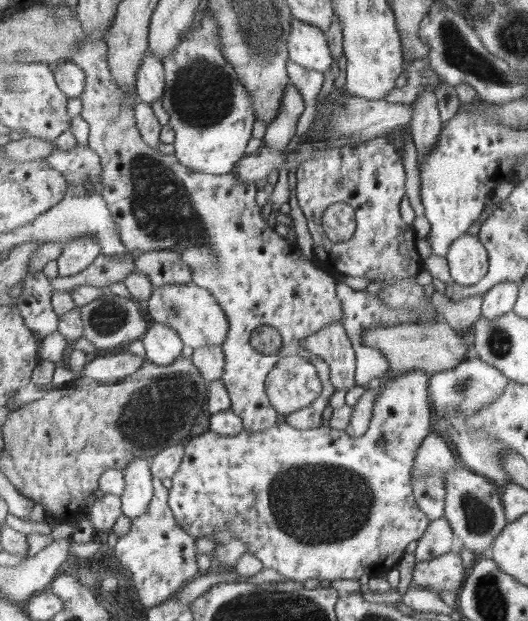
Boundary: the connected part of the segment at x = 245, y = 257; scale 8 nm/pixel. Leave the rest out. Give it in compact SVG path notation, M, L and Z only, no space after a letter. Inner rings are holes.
M106 39L86 40L70 60L79 65L87 75L87 84L80 97L83 101L81 117L89 124L88 144L103 157L103 183L99 190L108 203L112 219L118 223L122 243L129 247L130 252L137 254L165 249L182 253L182 259L192 269L193 282L204 286L216 296L227 313L231 326L228 341L223 345L225 372L222 380L231 397L231 408L242 417L246 431L264 431L274 427L281 419L296 429L318 429L322 425L324 409L334 395L335 385L331 379L331 365L323 357L308 350L302 345L302 341L324 330L333 321L342 322L344 308L337 293L340 280L332 271L326 273L322 268L318 269L312 261L306 261L297 246L278 235L270 227L270 223L266 223L256 203L258 189L254 183L241 181L232 172L212 175L192 171L178 158L161 154L158 148L148 145L138 128L135 105L131 104L139 102L141 97L138 94L129 94L115 82L108 52L109 43ZM260 326L272 327L278 331L282 337L280 354L262 355L252 347L250 335ZM274 356L278 356L278 359L288 356L305 357L317 367L323 383L323 392L312 405L283 418L271 404L266 391L268 374L277 364Z

